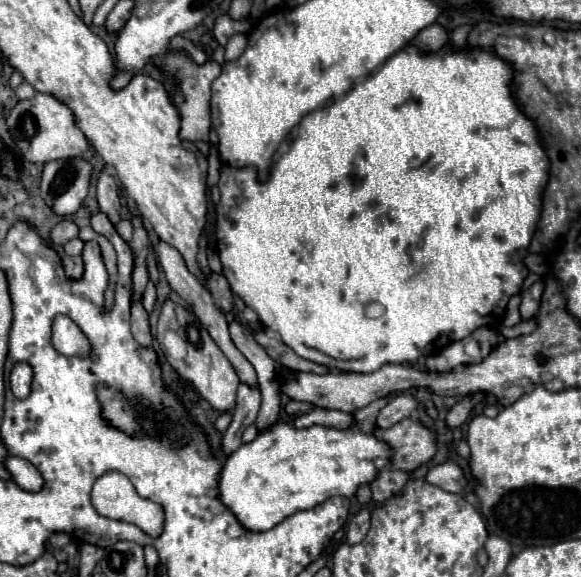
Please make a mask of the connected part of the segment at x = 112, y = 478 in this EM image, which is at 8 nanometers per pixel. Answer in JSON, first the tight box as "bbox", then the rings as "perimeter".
{"bbox":[92,471,164,538],"perimeter":[[[108,471],[96,479],[94,489],[92,489],[92,505],[96,507],[96,511],[100,515],[135,524],[153,538],[160,536],[163,531],[164,511],[162,511],[162,507],[158,507],[156,503],[152,503],[148,499],[142,499],[134,491],[134,485],[128,481],[128,477],[118,471]]]}

